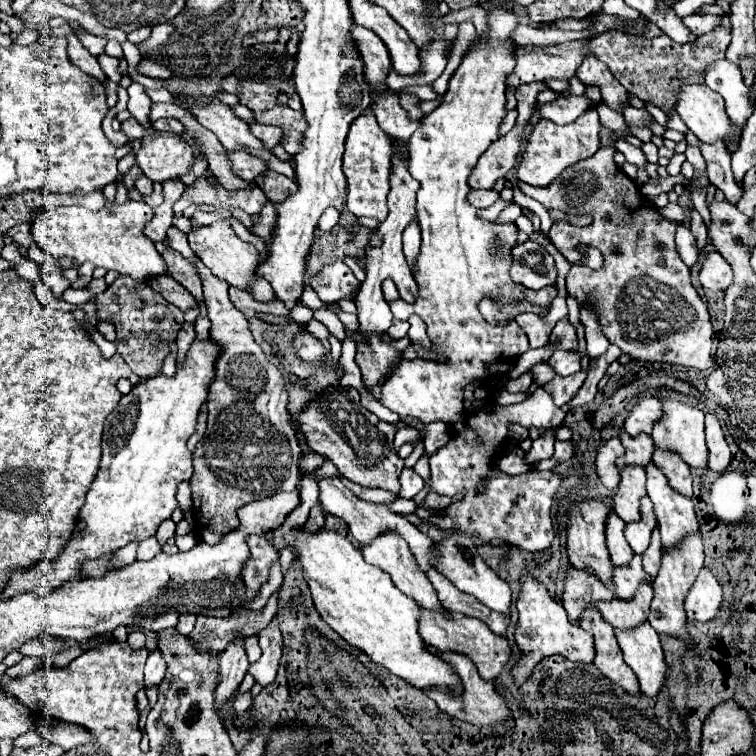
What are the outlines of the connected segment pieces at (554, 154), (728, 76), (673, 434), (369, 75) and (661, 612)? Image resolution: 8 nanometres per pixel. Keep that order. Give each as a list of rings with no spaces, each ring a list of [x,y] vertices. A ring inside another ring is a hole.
[[[589,108],[575,122],[567,126],[547,124],[547,120],[539,120],[531,136],[525,140],[521,162],[517,168],[517,178],[527,184],[535,184],[535,186],[551,184],[567,166],[593,156],[601,148],[599,134],[601,134],[601,122],[599,122],[599,114],[595,108]]]
[[[725,58],[713,62],[705,68],[705,86],[709,86],[711,90],[715,90],[723,96],[727,118],[739,130],[739,138],[727,138],[725,140],[729,154],[733,154],[739,148],[741,132],[745,130],[747,118],[755,110],[755,104],[751,102],[751,96],[749,96],[749,88],[743,84],[739,66],[725,60]]]
[[[659,398],[663,416],[653,424],[653,442],[659,448],[675,450],[691,468],[707,468],[707,446],[703,412],[671,398]]]
[[[359,24],[351,26],[351,40],[355,42],[355,48],[365,64],[365,78],[369,84],[383,84],[387,78],[387,72],[391,68],[389,52],[383,44],[383,40],[371,32],[369,28],[363,28]]]
[[[699,530],[685,536],[675,548],[671,550],[663,550],[661,556],[661,568],[657,572],[657,576],[653,578],[653,588],[655,588],[655,596],[651,602],[651,612],[649,612],[649,624],[659,632],[659,634],[669,634],[669,636],[677,636],[681,640],[687,638],[687,628],[685,622],[687,616],[683,612],[683,600],[691,588],[691,582],[695,582],[695,576],[699,574],[699,568],[703,566],[703,542],[701,542],[701,534]]]

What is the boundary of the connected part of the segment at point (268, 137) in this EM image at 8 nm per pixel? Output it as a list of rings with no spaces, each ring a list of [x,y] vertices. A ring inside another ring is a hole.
[[[251,124],[249,128],[251,128],[253,136],[259,138],[267,150],[273,150],[273,146],[277,146],[277,142],[281,140],[281,134],[283,134],[283,132],[279,132],[279,128],[267,128],[263,124]]]

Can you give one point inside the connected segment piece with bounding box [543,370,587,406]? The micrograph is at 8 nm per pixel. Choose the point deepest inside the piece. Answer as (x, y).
(562, 390)

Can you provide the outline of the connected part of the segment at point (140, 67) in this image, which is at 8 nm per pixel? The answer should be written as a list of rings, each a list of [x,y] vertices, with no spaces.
[[[143,59],[137,66],[136,71],[152,78],[161,78],[168,80],[173,76],[172,70],[167,66],[157,63],[154,60]]]

